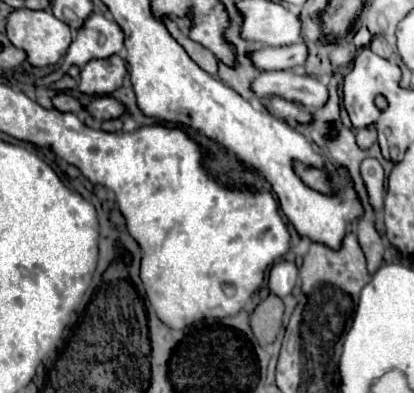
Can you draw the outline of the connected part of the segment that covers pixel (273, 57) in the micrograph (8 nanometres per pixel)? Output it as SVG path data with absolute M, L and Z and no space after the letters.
M304 42L282 48L260 48L252 54L254 64L264 70L292 70L296 66L304 66L306 58L308 46Z

